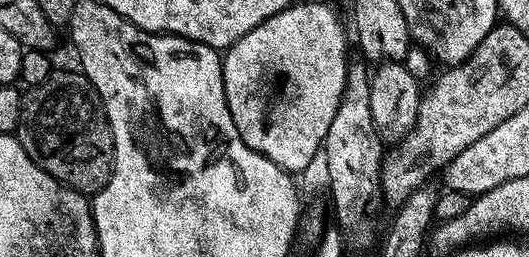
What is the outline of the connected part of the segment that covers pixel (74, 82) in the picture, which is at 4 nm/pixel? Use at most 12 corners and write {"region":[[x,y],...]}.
{"region":[[86,75],[23,95],[17,138],[64,187],[109,181],[115,142]]}

